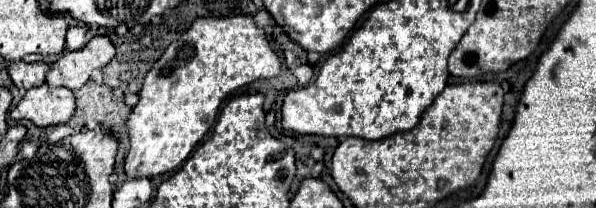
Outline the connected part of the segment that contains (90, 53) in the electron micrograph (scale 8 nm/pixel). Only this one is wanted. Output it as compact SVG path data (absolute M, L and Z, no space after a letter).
M106 35L92 37L86 47L64 53L56 63L52 63L46 73L46 83L50 87L68 87L72 91L80 89L90 79L92 71L106 67L114 55L116 49Z

